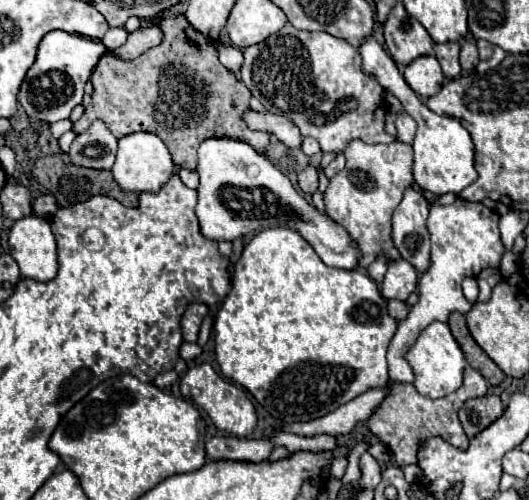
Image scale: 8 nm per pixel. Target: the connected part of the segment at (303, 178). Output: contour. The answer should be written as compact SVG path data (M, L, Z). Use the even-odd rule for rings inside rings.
M307 166L303 172L299 172L297 182L299 182L299 188L301 188L305 194L309 194L309 196L315 194L315 192L317 192L317 184L319 184L319 180L317 180L317 168Z

